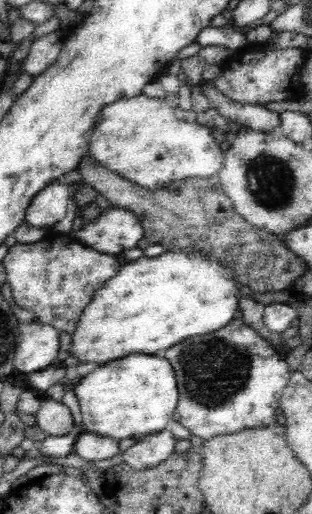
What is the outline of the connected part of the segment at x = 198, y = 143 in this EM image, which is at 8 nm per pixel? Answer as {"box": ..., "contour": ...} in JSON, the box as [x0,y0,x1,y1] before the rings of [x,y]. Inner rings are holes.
{"box":[88,94,226,189],"contour":[[[144,94],[106,105],[94,123],[88,145],[92,158],[122,178],[150,189],[157,185],[167,185],[176,179],[210,178],[217,174],[226,151],[215,127],[182,121],[174,115],[174,109],[164,99],[151,98]]]}

